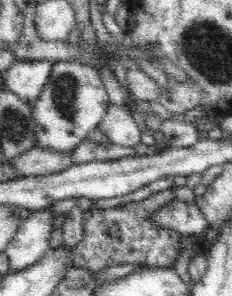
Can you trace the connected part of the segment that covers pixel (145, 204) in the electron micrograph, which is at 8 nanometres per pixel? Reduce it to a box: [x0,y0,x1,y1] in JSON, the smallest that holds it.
[69,188,182,273]

